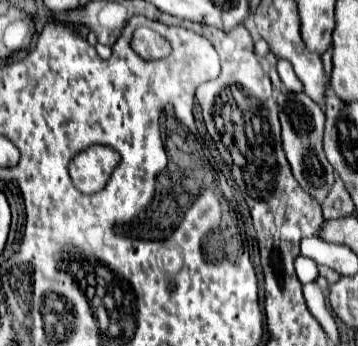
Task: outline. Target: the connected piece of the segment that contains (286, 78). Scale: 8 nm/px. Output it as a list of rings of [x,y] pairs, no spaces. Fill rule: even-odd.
[[[279,60],[277,72],[279,72],[279,76],[281,76],[283,86],[285,86],[289,92],[303,92],[303,84],[297,80],[297,76],[295,76],[291,64],[287,64],[287,60]]]

